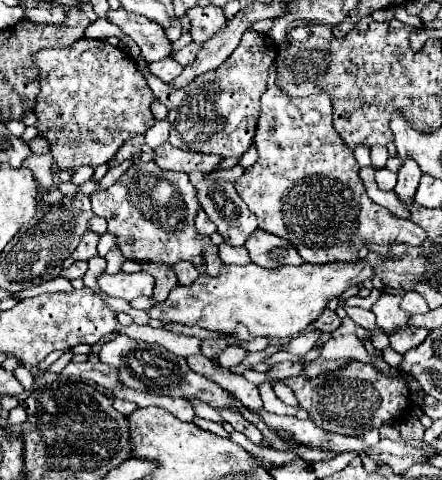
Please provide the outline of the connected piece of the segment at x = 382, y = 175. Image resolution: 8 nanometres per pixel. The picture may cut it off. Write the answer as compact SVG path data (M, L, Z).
M381 168L381 170L375 172L375 180L377 180L377 186L387 192L387 190L393 190L395 188L397 174L391 172L391 170L387 170L387 168Z

